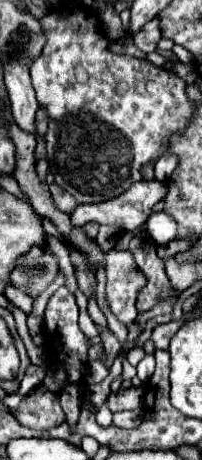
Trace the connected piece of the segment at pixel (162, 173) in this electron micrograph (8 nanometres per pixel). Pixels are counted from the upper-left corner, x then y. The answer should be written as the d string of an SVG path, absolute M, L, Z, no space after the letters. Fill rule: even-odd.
M162 155L162 157L156 161L156 165L154 165L156 179L158 179L158 181L166 181L166 179L172 175L172 171L176 169L176 165L178 165L178 161L176 161L174 155Z

